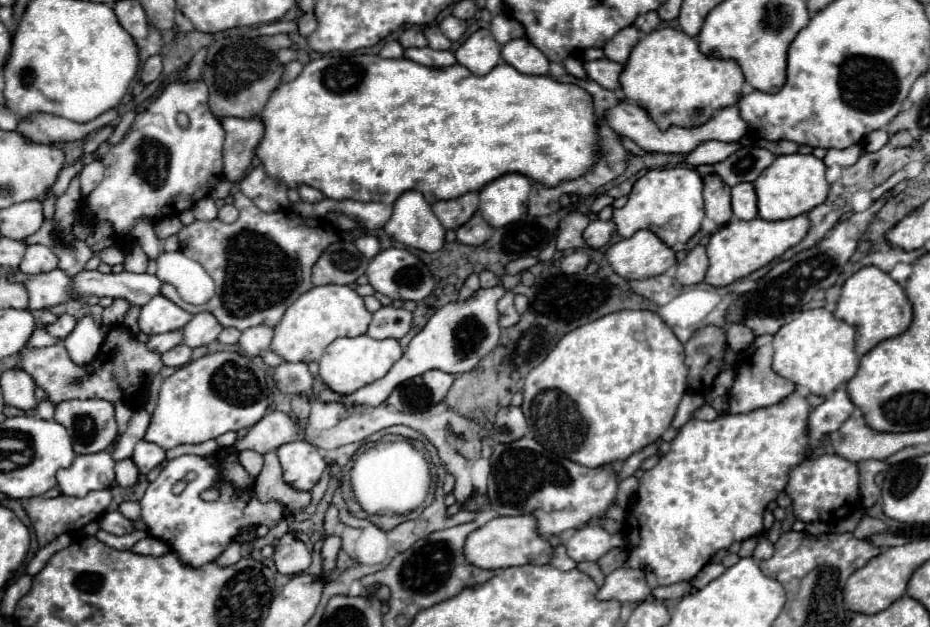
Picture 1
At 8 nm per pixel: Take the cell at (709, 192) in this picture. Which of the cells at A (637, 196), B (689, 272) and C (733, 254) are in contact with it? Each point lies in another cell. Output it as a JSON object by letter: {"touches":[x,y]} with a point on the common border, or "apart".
{"A":{"touches":[702,198]},"B":"apart","C":{"touches":[725,223]}}

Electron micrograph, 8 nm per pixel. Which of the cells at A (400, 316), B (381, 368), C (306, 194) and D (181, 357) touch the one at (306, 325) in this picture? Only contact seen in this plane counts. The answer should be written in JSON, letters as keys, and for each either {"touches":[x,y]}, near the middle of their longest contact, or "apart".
{"A":{"touches":[369,323]},"B":{"touches":[336,339]},"C":"apart","D":"apart"}

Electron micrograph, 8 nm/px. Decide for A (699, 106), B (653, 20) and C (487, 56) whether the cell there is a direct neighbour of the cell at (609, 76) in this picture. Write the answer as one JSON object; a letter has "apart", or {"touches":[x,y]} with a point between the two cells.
{"A":{"touches":[620,76]},"B":"apart","C":"apart"}

